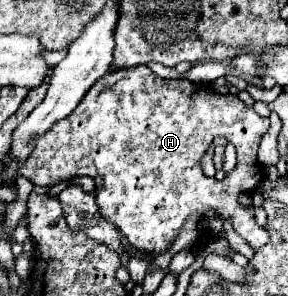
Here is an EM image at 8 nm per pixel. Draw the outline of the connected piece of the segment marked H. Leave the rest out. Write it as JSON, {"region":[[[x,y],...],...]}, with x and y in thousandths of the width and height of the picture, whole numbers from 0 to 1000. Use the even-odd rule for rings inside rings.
{"region":[[[465,220],[465,226],[438,226],[438,233],[410,233],[410,240],[368,247],[354,267],[340,267],[340,280],[326,280],[326,294],[292,321],[285,348],[271,355],[271,375],[250,375],[229,402],[208,402],[201,416],[188,416],[188,429],[174,429],[174,443],[167,443],[160,456],[146,456],[146,470],[132,470],[132,483],[118,490],[118,510],[111,510],[104,537],[76,557],[76,591],[97,598],[97,605],[111,605],[118,625],[153,625],[153,632],[201,625],[208,611],[243,605],[243,598],[271,598],[271,591],[306,591],[306,598],[319,598],[326,618],[333,618],[333,693],[340,693],[354,733],[361,733],[368,747],[396,753],[465,841],[507,848],[507,855],[528,861],[528,868],[569,861],[569,855],[583,855],[583,848],[597,841],[604,807],[625,794],[625,774],[632,774],[632,760],[646,753],[646,740],[653,740],[660,726],[694,720],[694,726],[708,733],[708,726],[729,720],[729,713],[743,713],[743,720],[771,740],[771,753],[778,753],[778,747],[799,747],[806,767],[813,767],[813,780],[819,780],[882,848],[896,848],[903,834],[917,834],[917,828],[938,814],[938,794],[931,794],[931,780],[924,780],[917,767],[903,767],[903,760],[889,753],[889,740],[882,740],[882,706],[875,706],[875,699],[847,699],[847,693],[833,686],[833,659],[854,652],[854,645],[875,645],[889,625],[917,618],[917,605],[924,605],[924,598],[917,598],[917,591],[924,591],[917,564],[896,564],[889,510],[896,510],[896,490],[903,490],[903,476],[910,476],[910,456],[924,456],[931,436],[938,436],[938,402],[931,402],[931,395],[903,395],[875,361],[847,355],[819,321],[764,321],[764,314],[736,307],[729,294],[694,287],[694,280],[674,280],[674,274],[653,274],[653,267],[563,267],[563,260],[535,253],[535,247],[521,240],[521,226],[507,226],[507,220]],[[764,456],[785,463],[792,483],[806,483],[806,490],[819,497],[819,517],[826,517],[826,557],[819,557],[799,584],[785,584],[785,598],[778,598],[771,611],[757,611],[757,605],[743,605],[743,598],[722,598],[722,591],[708,591],[708,578],[701,578],[701,530],[708,530],[708,517],[722,510],[729,483],[736,483],[750,463],[764,463]]]}

